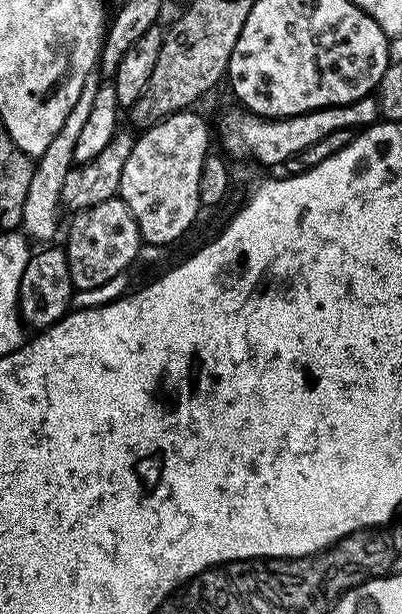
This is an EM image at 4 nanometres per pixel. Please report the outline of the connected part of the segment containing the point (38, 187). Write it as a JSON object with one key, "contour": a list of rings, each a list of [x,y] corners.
{"contour":[[[97,72],[90,73],[84,83],[84,91],[80,91],[80,99],[76,99],[72,111],[68,111],[68,119],[64,119],[60,131],[56,131],[52,143],[48,143],[48,151],[44,151],[34,161],[32,183],[28,183],[28,195],[24,199],[24,211],[22,212],[22,224],[20,226],[21,232],[31,242],[53,242],[50,240],[58,233],[58,209],[63,208],[64,179],[67,178],[68,171],[74,168],[76,164],[74,160],[76,142],[80,136],[80,130],[84,128],[84,122],[88,119],[88,114],[92,112],[92,103],[96,99],[99,84],[99,74]]]}

